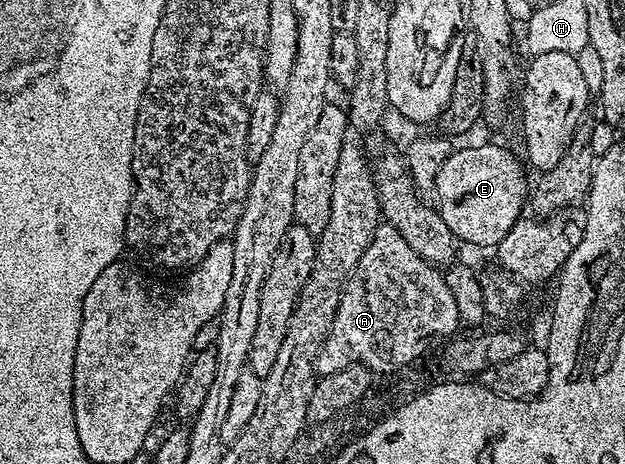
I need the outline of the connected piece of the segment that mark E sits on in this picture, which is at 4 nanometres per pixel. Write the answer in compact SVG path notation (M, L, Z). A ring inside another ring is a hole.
M471 145L468 149L459 149L448 152L435 176L434 200L437 199L437 208L441 219L445 219L445 227L453 231L453 235L460 242L468 241L471 245L490 245L495 247L514 223L524 212L525 202L528 200L529 181L523 174L523 165L507 149L499 145Z

